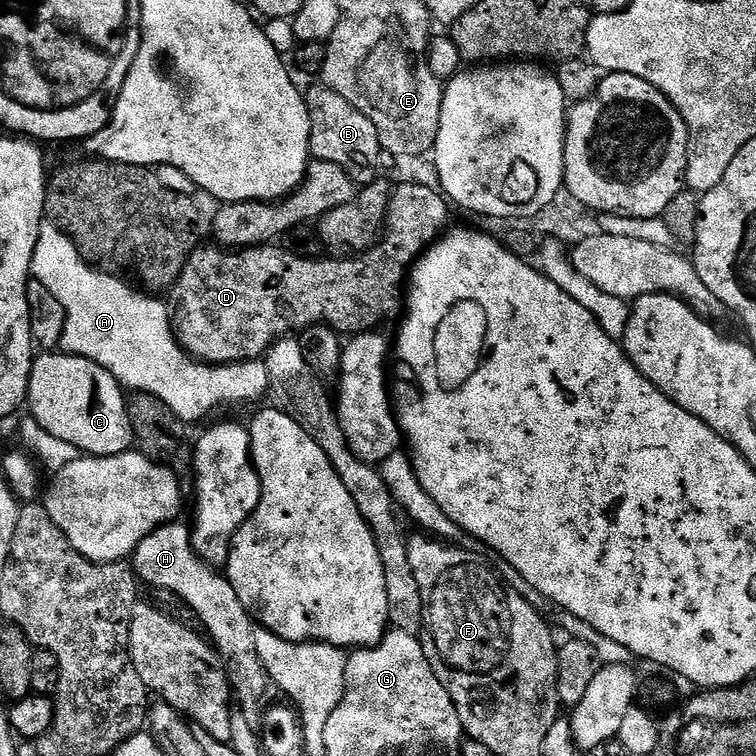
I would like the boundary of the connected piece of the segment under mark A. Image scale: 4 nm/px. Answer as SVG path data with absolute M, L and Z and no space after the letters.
M45 222L40 226L38 246L32 259L32 276L62 306L64 315L64 338L62 348L67 355L81 356L106 370L125 389L133 393L148 392L157 396L176 416L183 416L184 423L195 425L196 416L208 416L223 404L248 404L269 395L268 365L263 359L243 360L237 364L206 364L197 362L180 347L172 330L172 314L163 299L143 291L132 293L132 288L116 276L107 276L107 271L87 264L74 242L65 236L55 224Z

